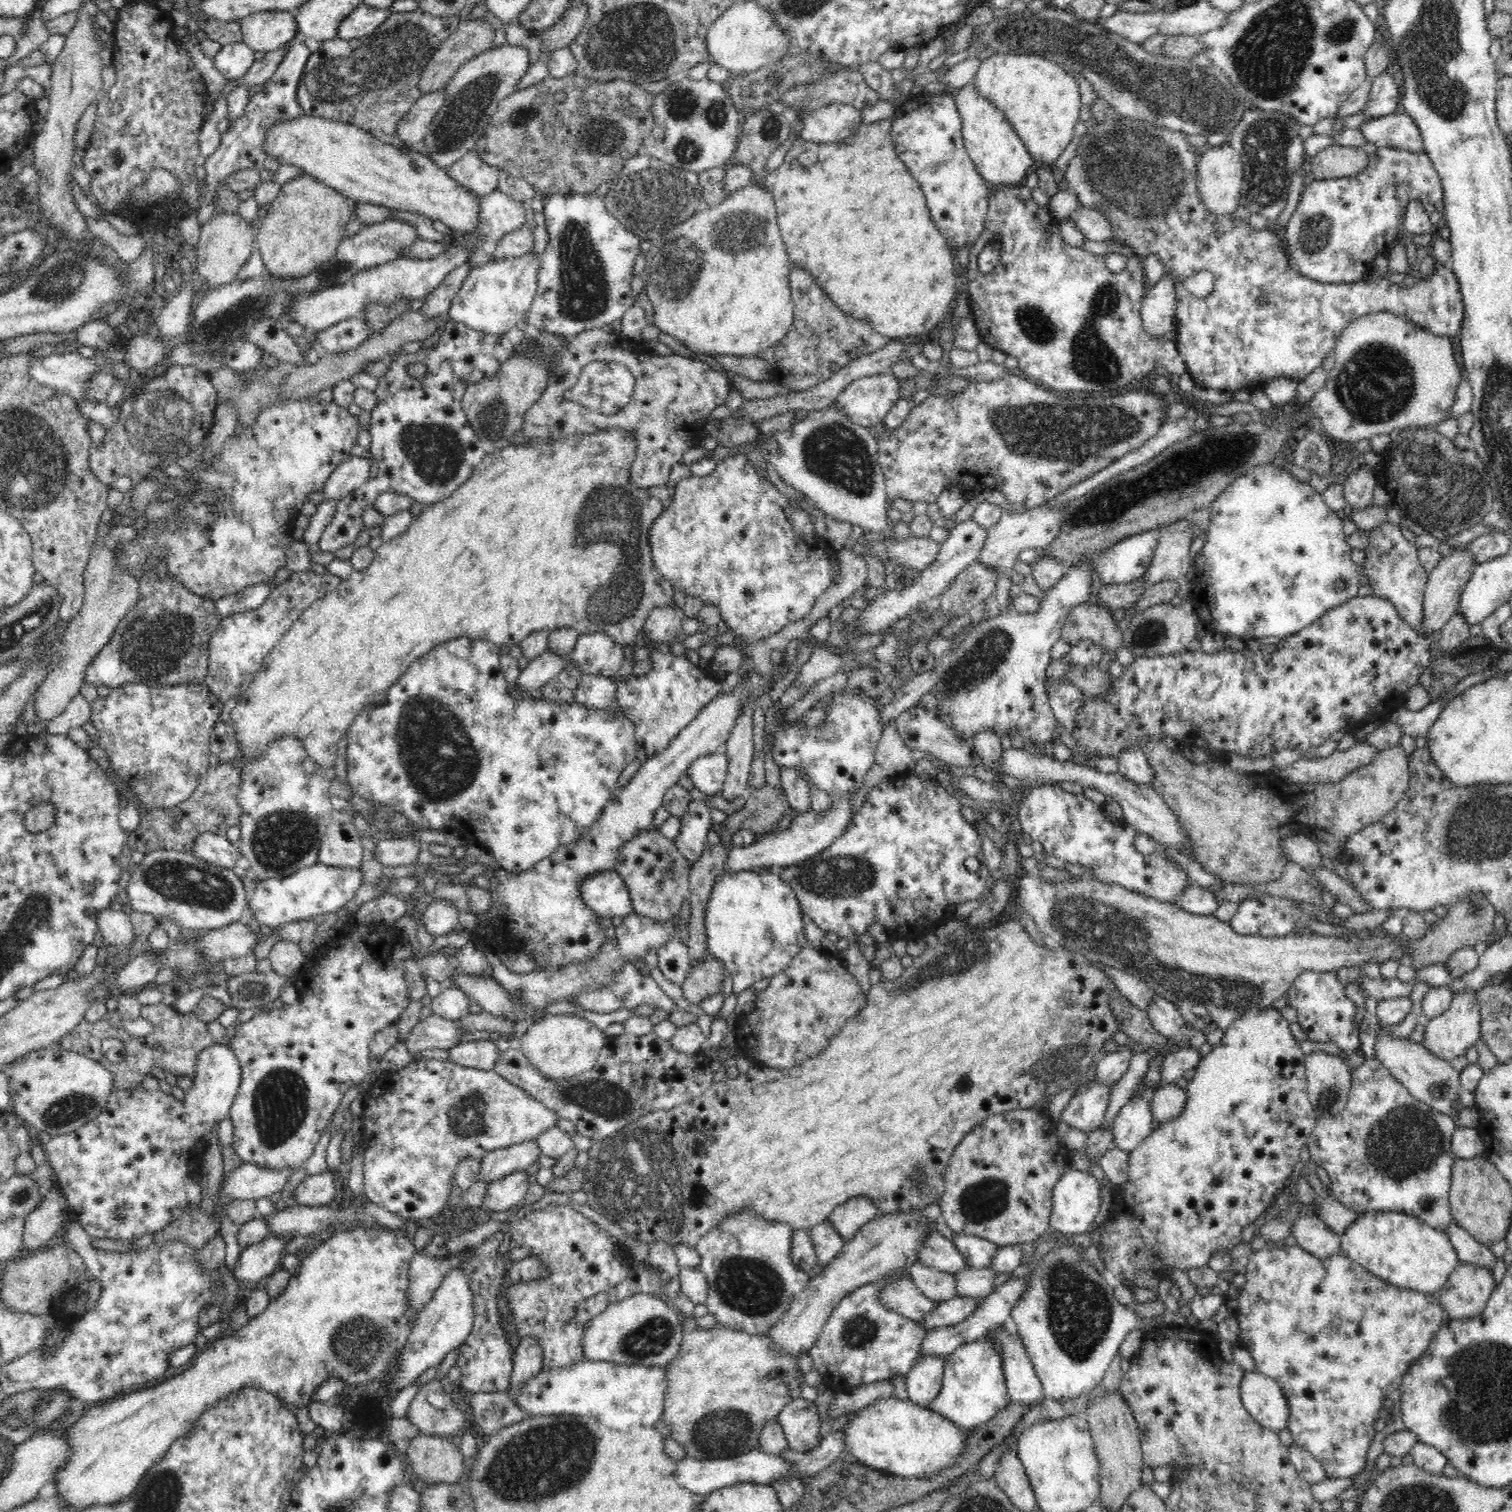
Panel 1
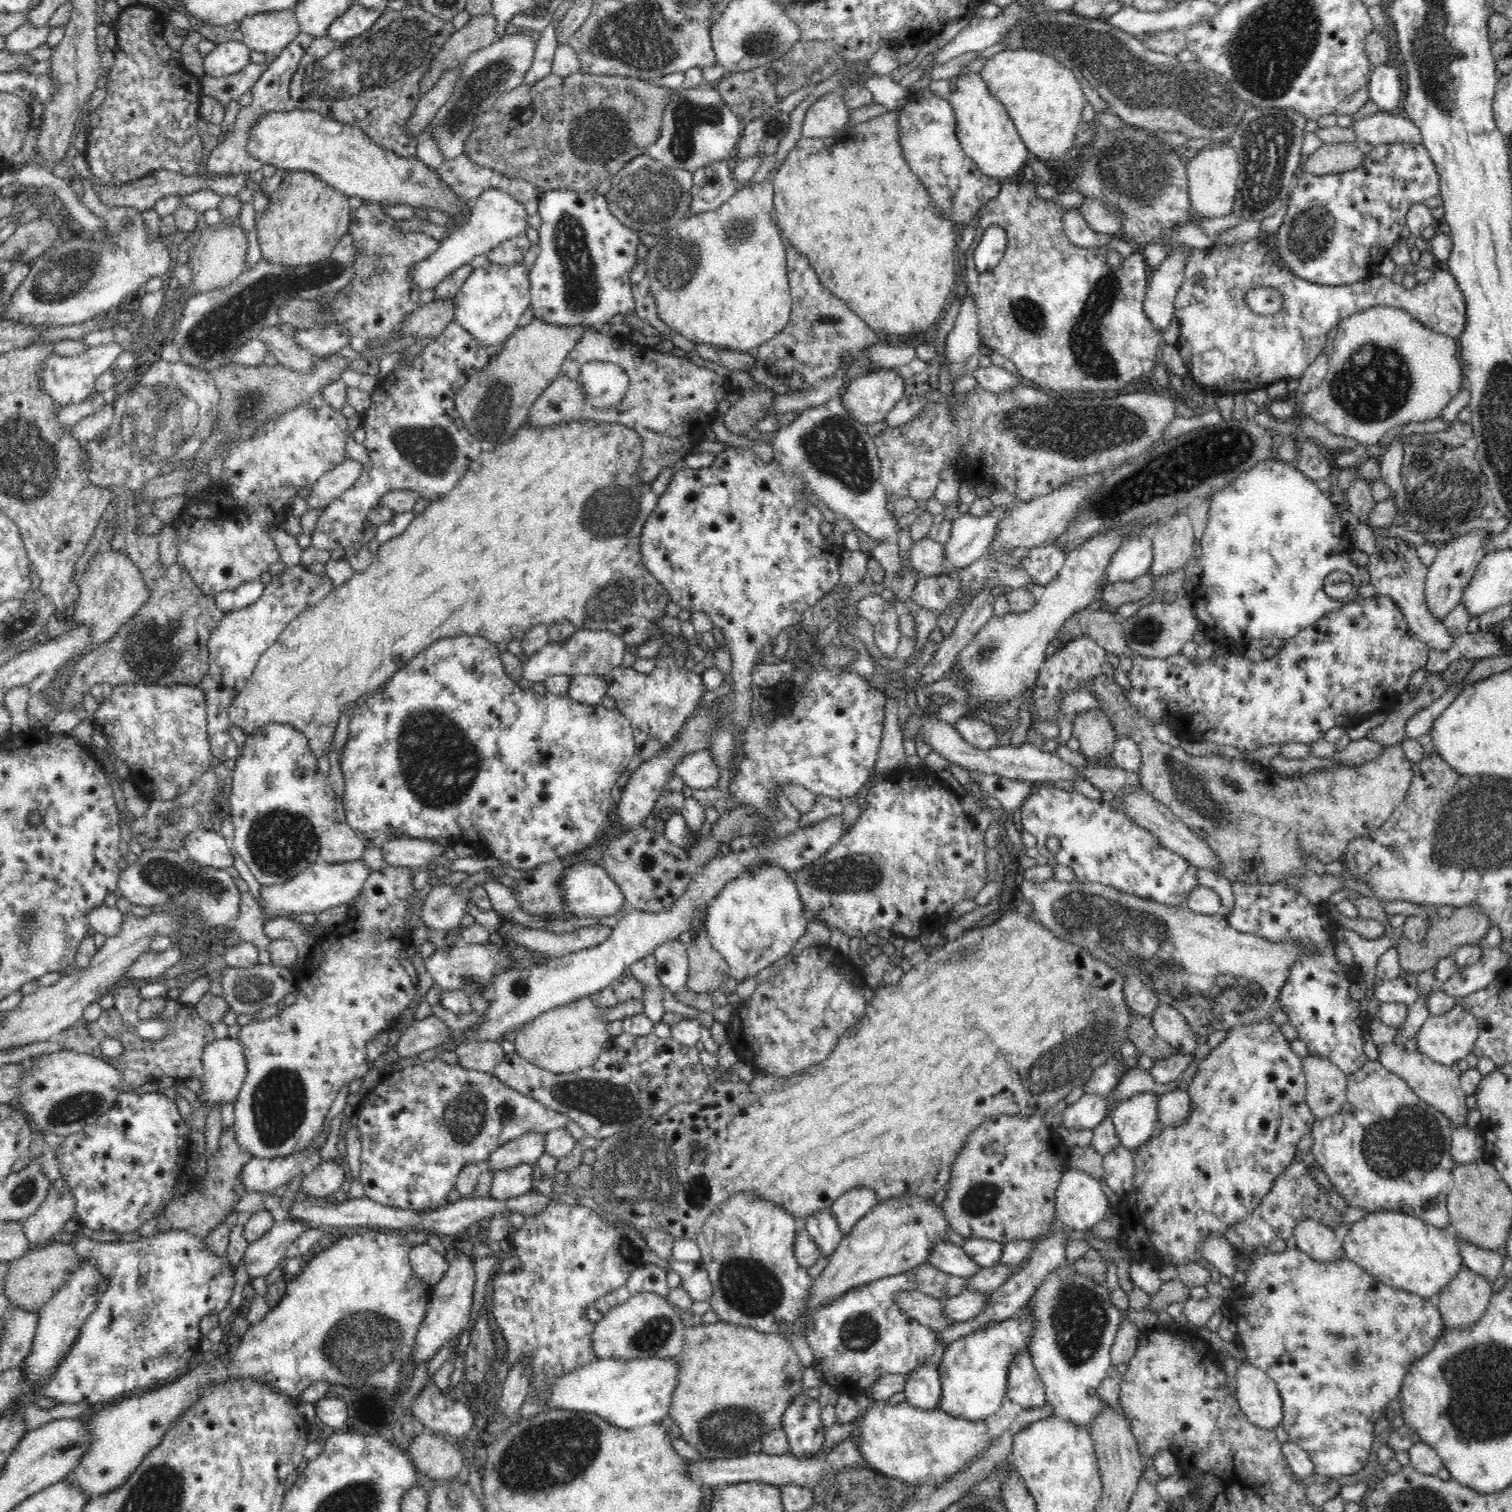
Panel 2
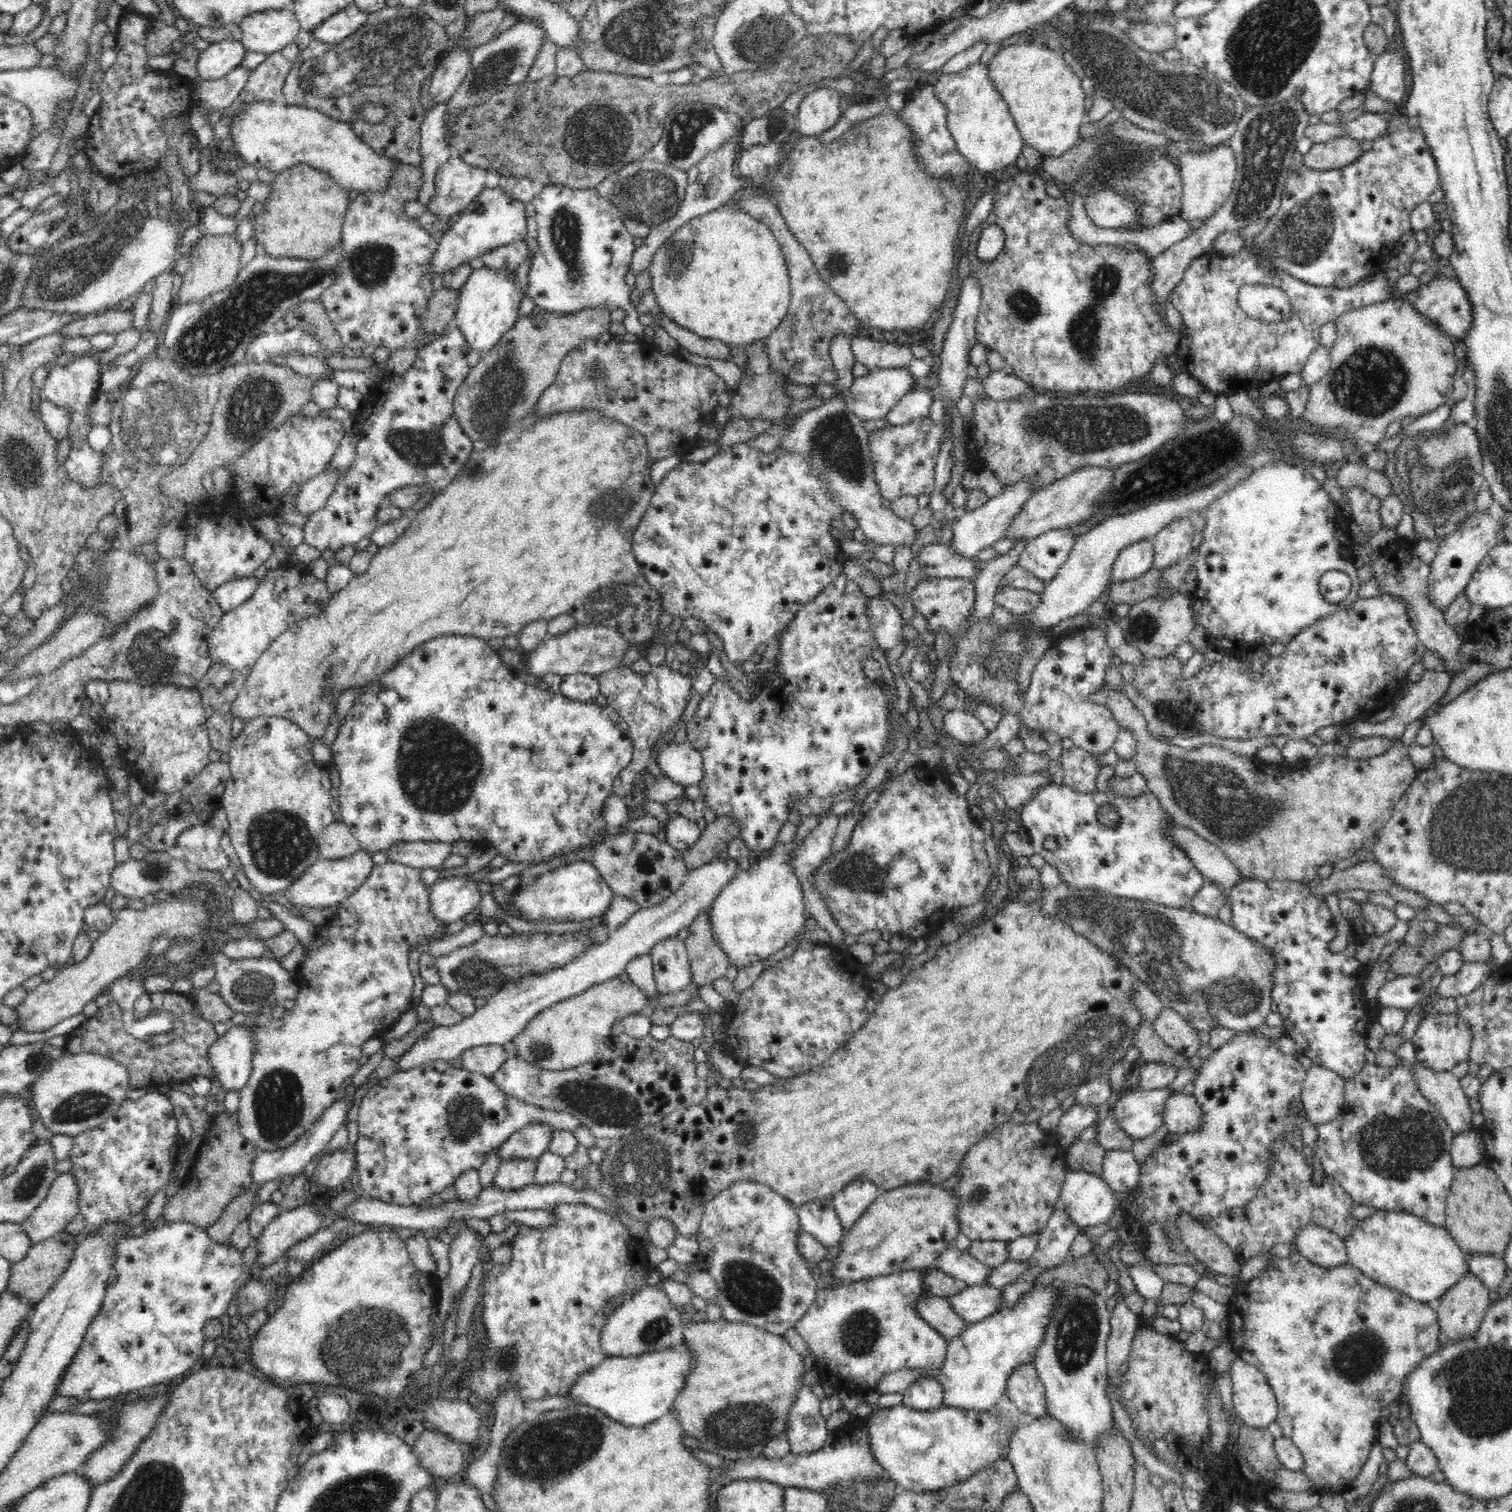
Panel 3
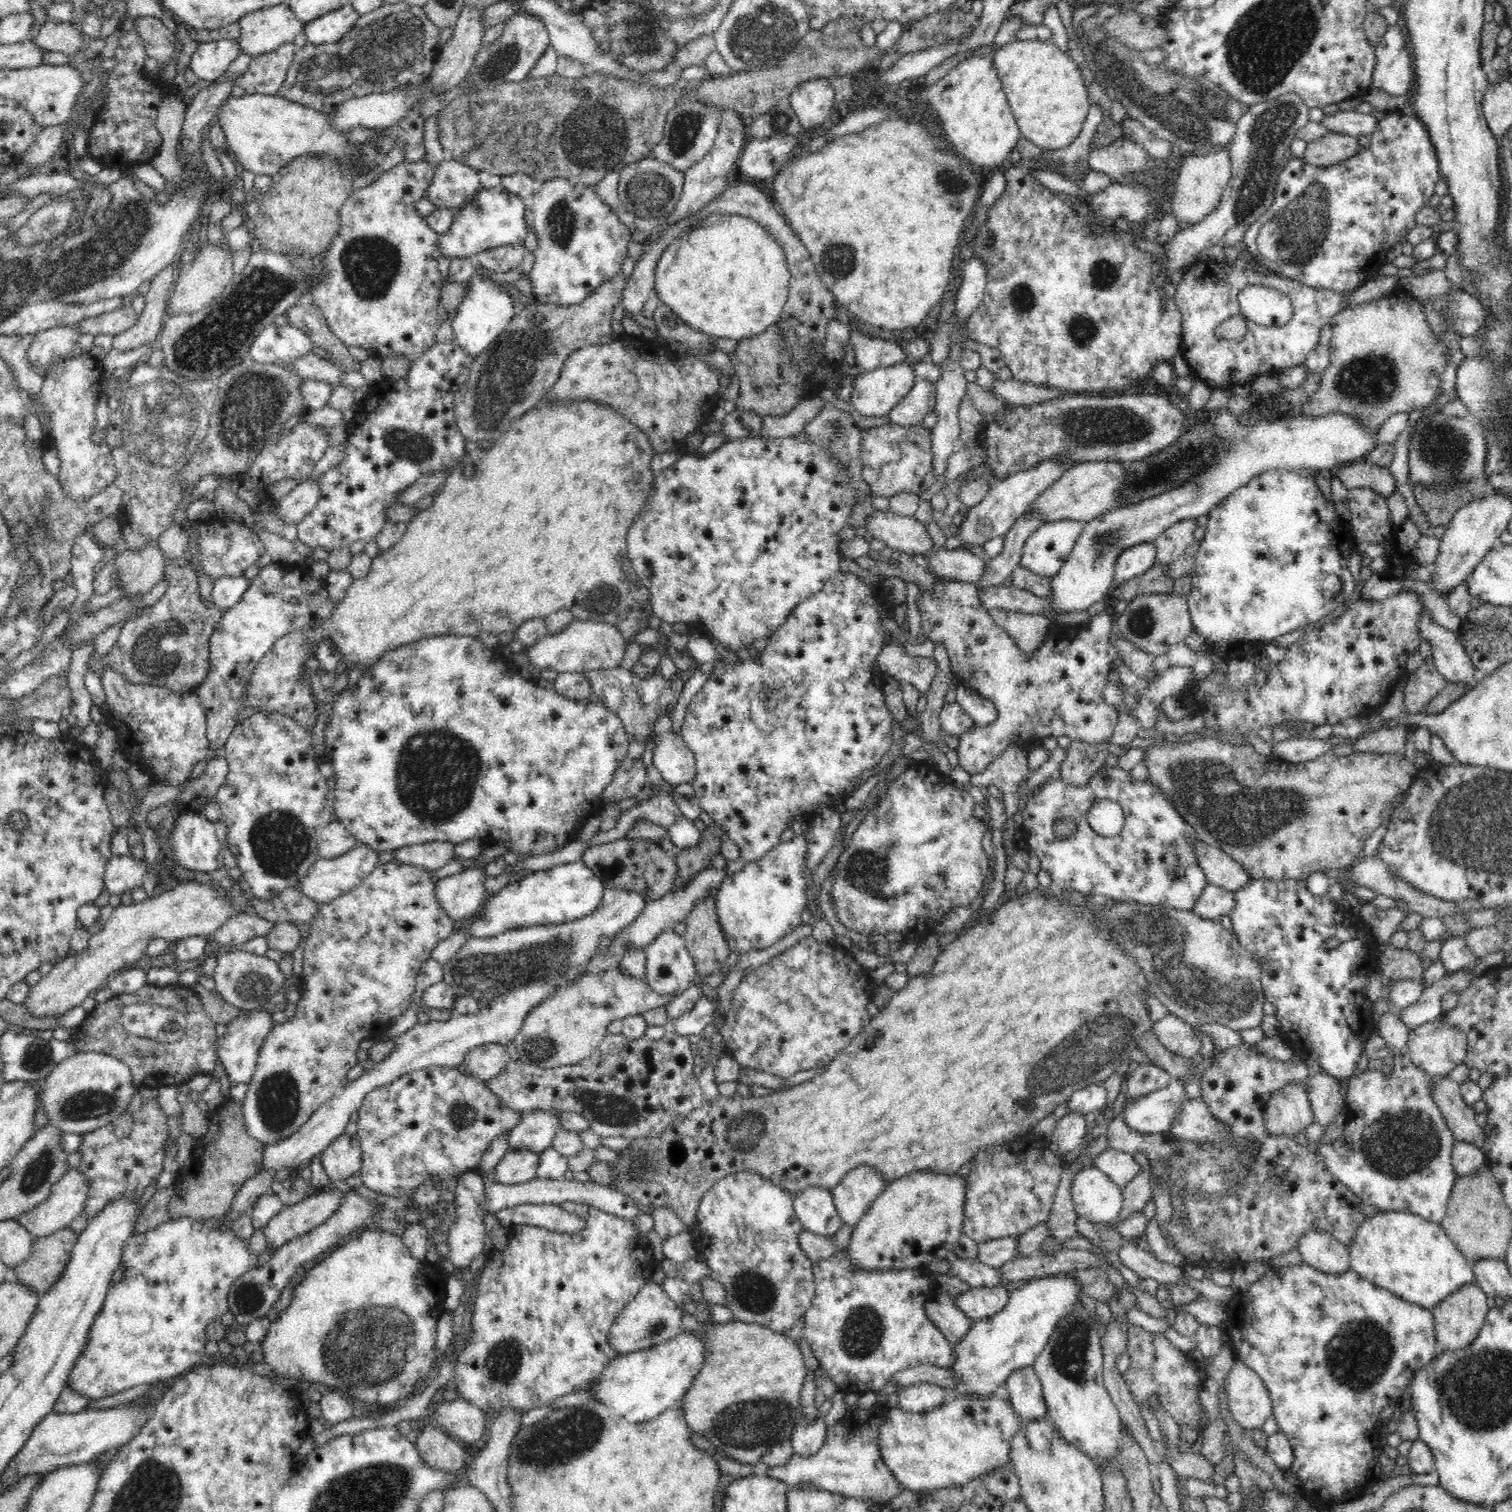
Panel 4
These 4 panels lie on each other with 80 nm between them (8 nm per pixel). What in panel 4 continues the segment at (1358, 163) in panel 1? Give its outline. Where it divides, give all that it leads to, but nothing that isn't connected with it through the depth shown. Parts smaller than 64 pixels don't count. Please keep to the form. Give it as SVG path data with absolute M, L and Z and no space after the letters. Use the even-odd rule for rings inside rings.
M1328 133L1307 143L1303 159L1317 167L1327 167L1356 156L1360 149L1358 138L1342 133Z

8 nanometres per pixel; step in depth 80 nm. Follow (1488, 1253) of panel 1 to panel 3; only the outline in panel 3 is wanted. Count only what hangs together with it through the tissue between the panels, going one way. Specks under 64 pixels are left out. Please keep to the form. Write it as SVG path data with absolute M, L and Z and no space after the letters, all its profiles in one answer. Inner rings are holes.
M1466 1254L1469 1272L1477 1276L1488 1290L1498 1290L1506 1278L1505 1257L1498 1254Z

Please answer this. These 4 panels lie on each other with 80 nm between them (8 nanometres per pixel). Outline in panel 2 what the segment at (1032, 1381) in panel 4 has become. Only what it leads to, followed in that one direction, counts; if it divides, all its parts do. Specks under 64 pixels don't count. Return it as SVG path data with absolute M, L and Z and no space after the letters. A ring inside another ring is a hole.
M1018 1352L1009 1366L1007 1396L1023 1410L1042 1408L1047 1404L1045 1386L1033 1366L1032 1355L1028 1352Z

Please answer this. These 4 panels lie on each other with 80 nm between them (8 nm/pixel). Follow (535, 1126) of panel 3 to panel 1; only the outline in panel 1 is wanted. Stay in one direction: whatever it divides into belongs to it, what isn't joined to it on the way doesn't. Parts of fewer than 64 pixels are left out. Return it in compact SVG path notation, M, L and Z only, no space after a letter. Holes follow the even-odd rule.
M536 1139L493 1150L481 1158L478 1179L490 1184L493 1180L503 1179L516 1170L533 1171L540 1155Z

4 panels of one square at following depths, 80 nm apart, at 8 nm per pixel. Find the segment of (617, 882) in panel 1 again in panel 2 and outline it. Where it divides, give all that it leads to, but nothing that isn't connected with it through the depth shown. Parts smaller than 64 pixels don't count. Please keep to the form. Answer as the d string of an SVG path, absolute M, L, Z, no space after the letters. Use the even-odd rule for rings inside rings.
M580 864L580 866L572 866L570 870L566 870L563 879L561 880L562 889L564 889L564 907L567 914L575 916L614 916L622 914L625 909L628 910L626 899L620 891L620 887L608 876L608 873L599 865Z

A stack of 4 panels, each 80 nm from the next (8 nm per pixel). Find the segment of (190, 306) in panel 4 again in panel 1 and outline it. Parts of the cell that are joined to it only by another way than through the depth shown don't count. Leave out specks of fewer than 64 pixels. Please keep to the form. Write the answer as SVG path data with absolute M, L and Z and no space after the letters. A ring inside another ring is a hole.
M221 209L208 222L201 225L199 242L196 246L196 268L198 276L205 282L204 289L213 289L230 283L242 266L246 264L252 251L256 249L254 230L250 222L246 222L237 212L224 212Z

